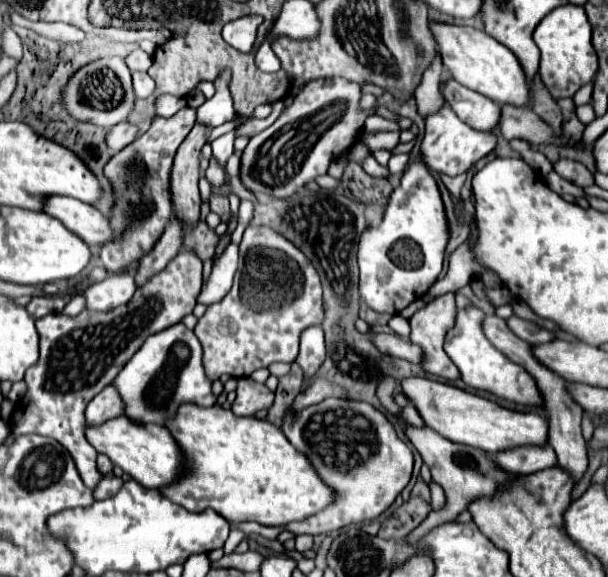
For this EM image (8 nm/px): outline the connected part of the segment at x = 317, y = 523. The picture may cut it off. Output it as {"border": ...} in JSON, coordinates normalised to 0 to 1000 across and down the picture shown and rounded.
{"border":[[[541,688],[541,692],[531,692],[521,702],[502,705],[492,716],[482,716],[475,709],[472,719],[469,719],[465,750],[479,764],[479,771],[512,799],[515,813],[535,834],[535,841],[548,847],[551,861],[525,889],[518,889],[518,893],[512,893],[512,896],[505,896],[498,903],[482,903],[482,906],[469,910],[469,913],[433,913],[433,910],[419,910],[419,906],[380,910],[380,913],[396,917],[403,927],[423,924],[423,927],[433,927],[436,934],[456,934],[456,927],[462,920],[479,920],[485,927],[498,927],[498,924],[528,927],[528,924],[554,920],[554,917],[561,917],[567,910],[577,910],[577,906],[620,899],[633,882],[643,879],[650,861],[666,847],[666,841],[676,830],[676,820],[679,820],[679,785],[676,785],[676,778],[669,775],[666,764],[660,764],[653,757],[646,737],[637,730],[637,723],[627,712],[620,712],[613,702],[600,698],[600,695],[567,695],[567,692]]]}

